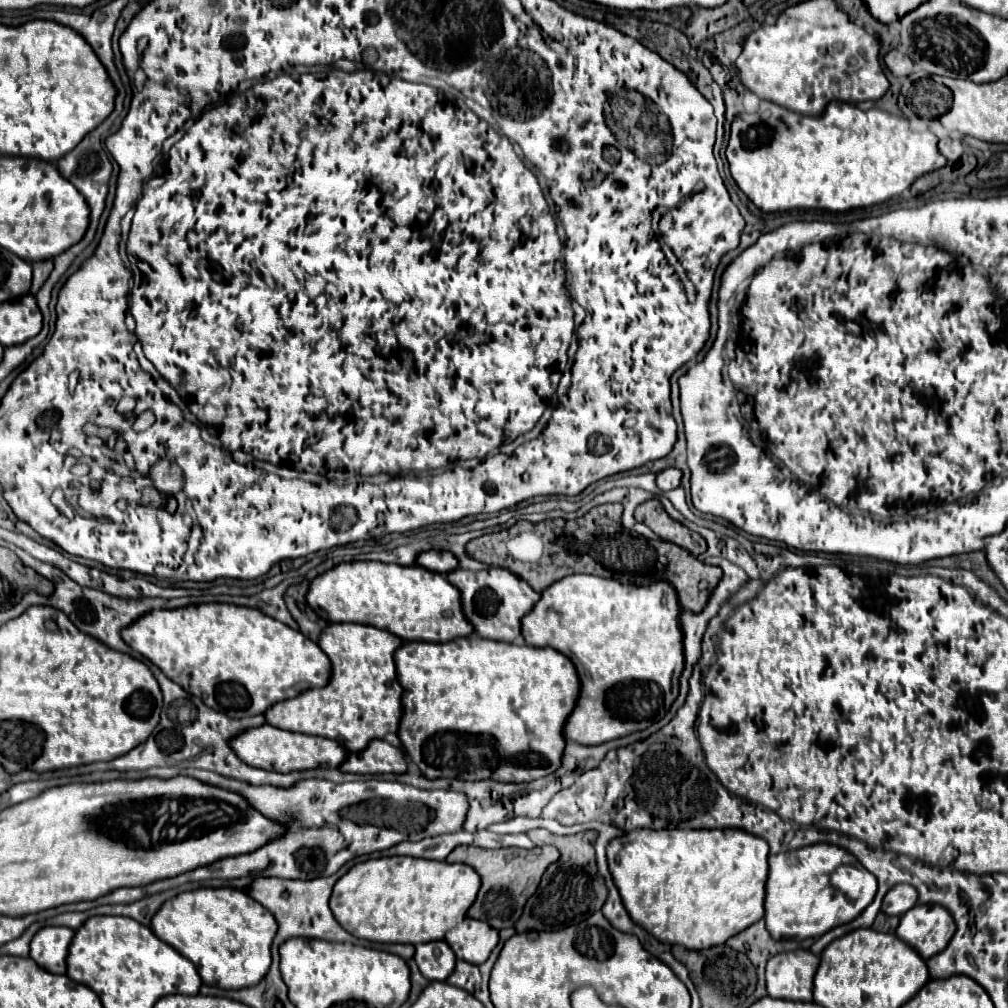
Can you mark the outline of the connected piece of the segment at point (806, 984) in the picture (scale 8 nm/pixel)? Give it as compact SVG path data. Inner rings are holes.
M803 949L771 957L767 963L767 995L789 1001L811 1001L817 967L819 957Z

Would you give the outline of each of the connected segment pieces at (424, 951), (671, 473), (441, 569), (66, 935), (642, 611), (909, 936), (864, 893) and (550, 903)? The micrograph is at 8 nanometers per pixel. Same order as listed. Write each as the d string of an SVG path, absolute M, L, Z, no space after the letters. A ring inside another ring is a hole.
M445 941L421 943L415 951L415 963L419 971L431 981L445 981L453 973L455 955Z
M677 467L663 469L663 471L659 471L659 473L657 473L655 483L657 483L659 491L667 493L667 491L671 491L671 489L675 489L675 487L679 487L679 485L681 485L681 471L679 471Z
M425 551L417 557L417 563L423 565L425 569L441 573L441 575L455 571L457 565L459 565L457 557L451 551Z
M43 927L31 939L29 957L35 959L43 969L53 973L67 971L67 949L73 939L73 929L69 927Z
M569 575L541 595L541 601L523 621L523 639L535 647L553 647L567 655L581 679L581 695L565 725L565 737L581 745L601 745L605 741L643 731L663 719L679 695L679 677L685 667L683 629L679 625L679 601L667 581L649 587L633 587L593 575Z
M917 905L909 909L895 935L911 945L923 959L941 953L955 933L955 923L949 911L939 905Z
M827 843L807 845L769 857L769 881L765 897L765 923L773 939L821 937L837 925L859 917L873 901L877 879L857 863L849 851ZM805 927L805 933L803 929Z
M531 829L529 839L535 841L545 841L549 845L555 845L561 853L559 861L553 863L541 883L545 883L545 887L537 887L537 891L529 897L529 901L525 903L523 915L521 919L515 923L517 931L531 931L531 929L549 929L549 927L557 927L563 929L567 925L573 923L581 923L585 921L591 913L599 911L601 905L607 899L607 887L603 877L597 873L595 867L595 851L593 851L593 841L597 837L595 831L583 831L577 835L567 835L567 837L559 837L549 833L547 829Z

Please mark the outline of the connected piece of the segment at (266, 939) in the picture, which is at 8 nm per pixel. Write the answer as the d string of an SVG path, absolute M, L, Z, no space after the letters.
M201 887L195 891L185 891L169 901L153 915L151 931L165 943L173 945L181 955L185 955L199 971L203 983L215 985L221 989L241 989L257 985L265 971L269 971L271 963L271 941L277 933L277 921L273 919L271 911L265 909L261 903L251 899L245 891L233 887Z

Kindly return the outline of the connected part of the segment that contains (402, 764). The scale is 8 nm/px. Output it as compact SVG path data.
M375 739L369 743L361 755L349 755L349 759L341 765L345 773L359 773L359 775L375 775L375 773L407 773L409 765L405 759L405 751L399 747L389 745L383 739Z

